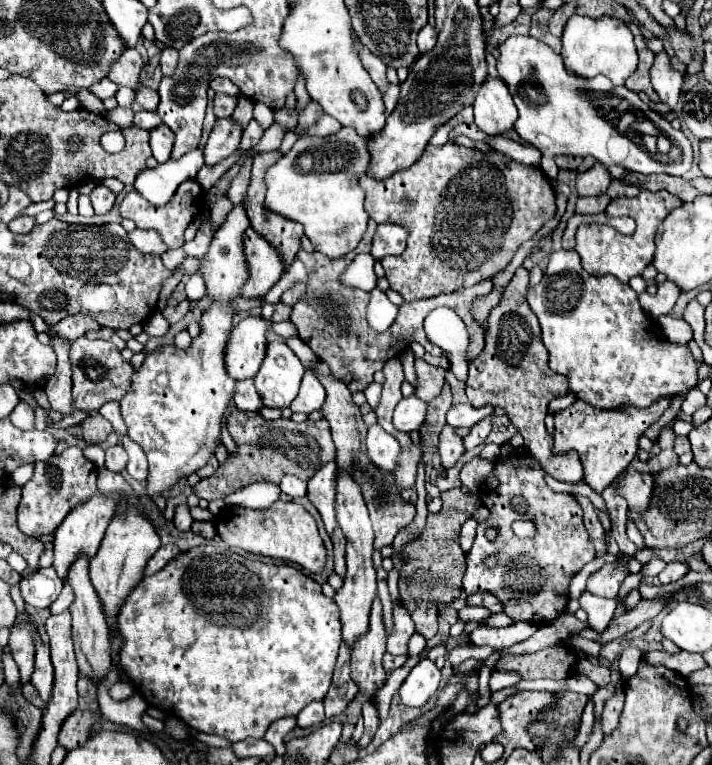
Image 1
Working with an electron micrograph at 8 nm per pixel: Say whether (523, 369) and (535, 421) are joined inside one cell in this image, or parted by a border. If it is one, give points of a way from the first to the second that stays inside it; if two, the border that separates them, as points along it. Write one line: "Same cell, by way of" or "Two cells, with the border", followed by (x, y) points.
Same cell, by way of (526, 397), (535, 410)

